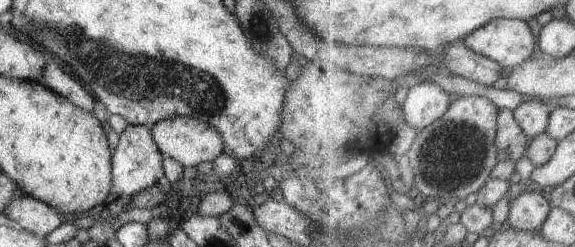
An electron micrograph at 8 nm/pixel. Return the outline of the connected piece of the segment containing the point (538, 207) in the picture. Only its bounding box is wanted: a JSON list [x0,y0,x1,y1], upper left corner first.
[508,190,553,231]

